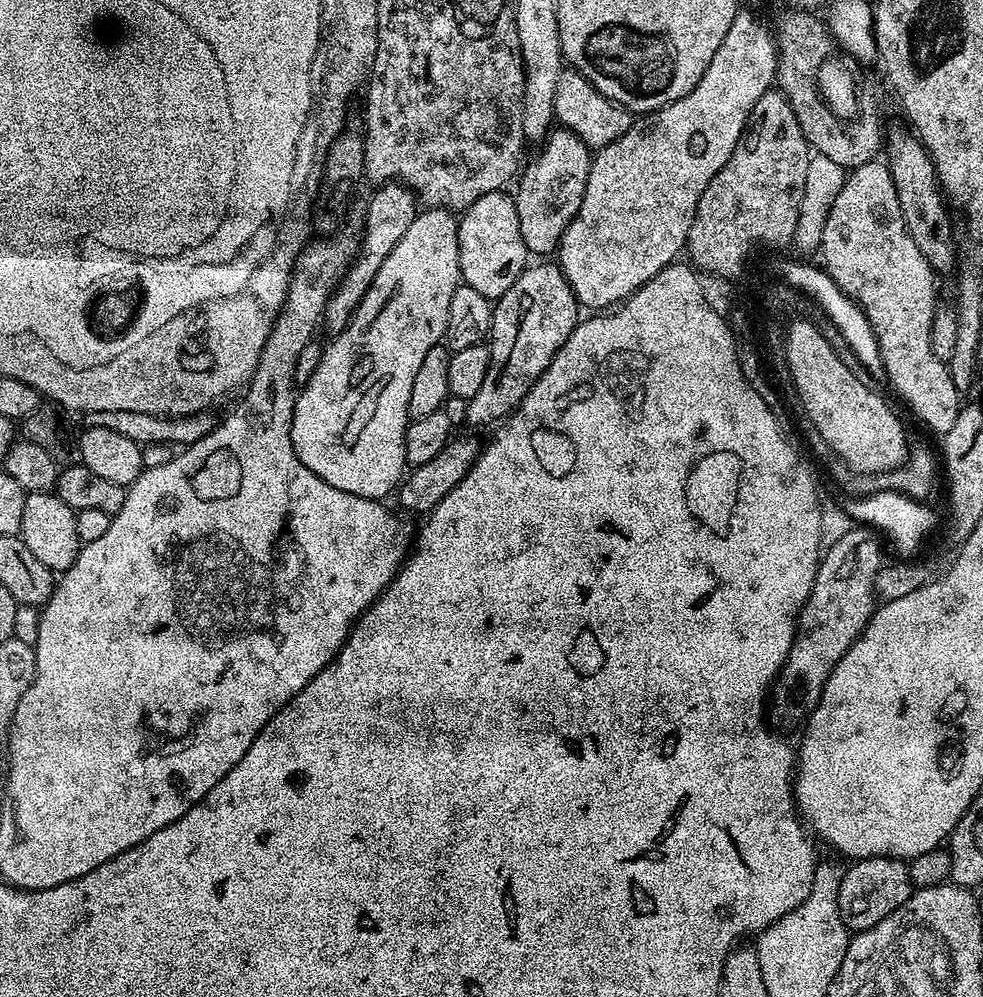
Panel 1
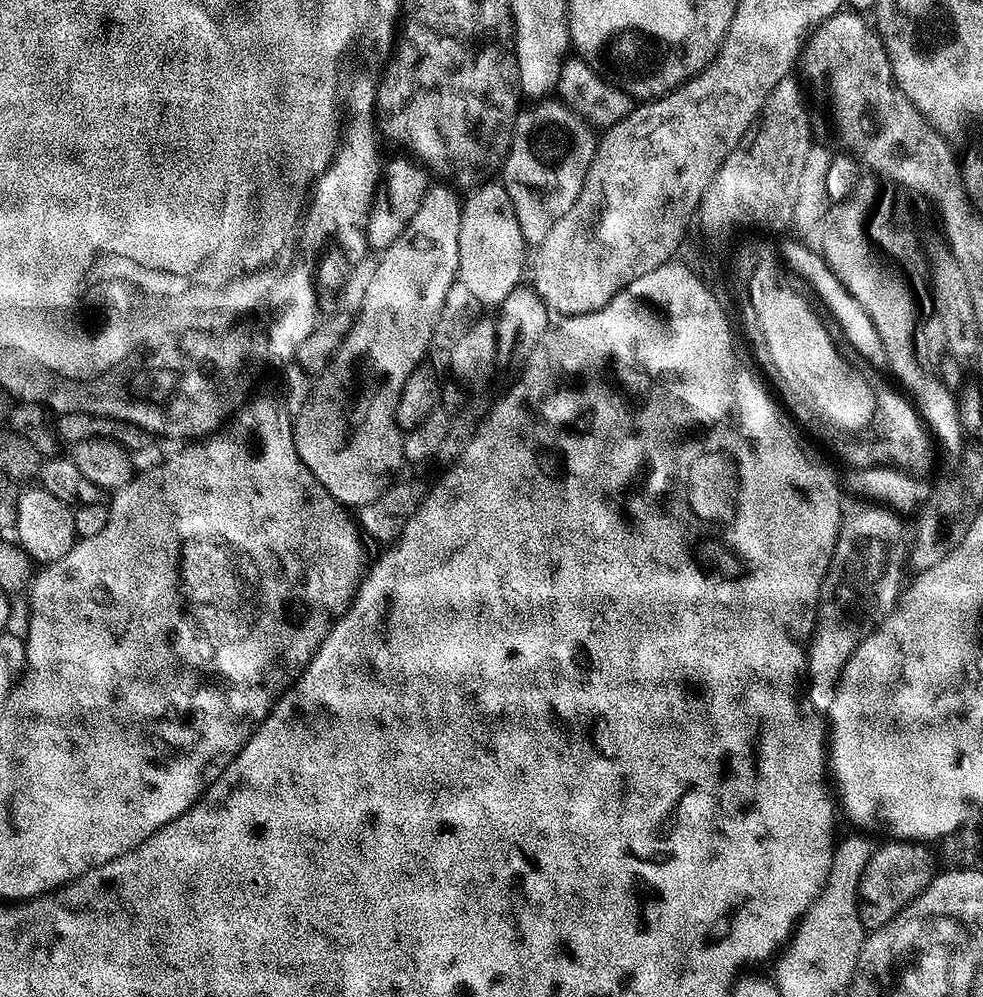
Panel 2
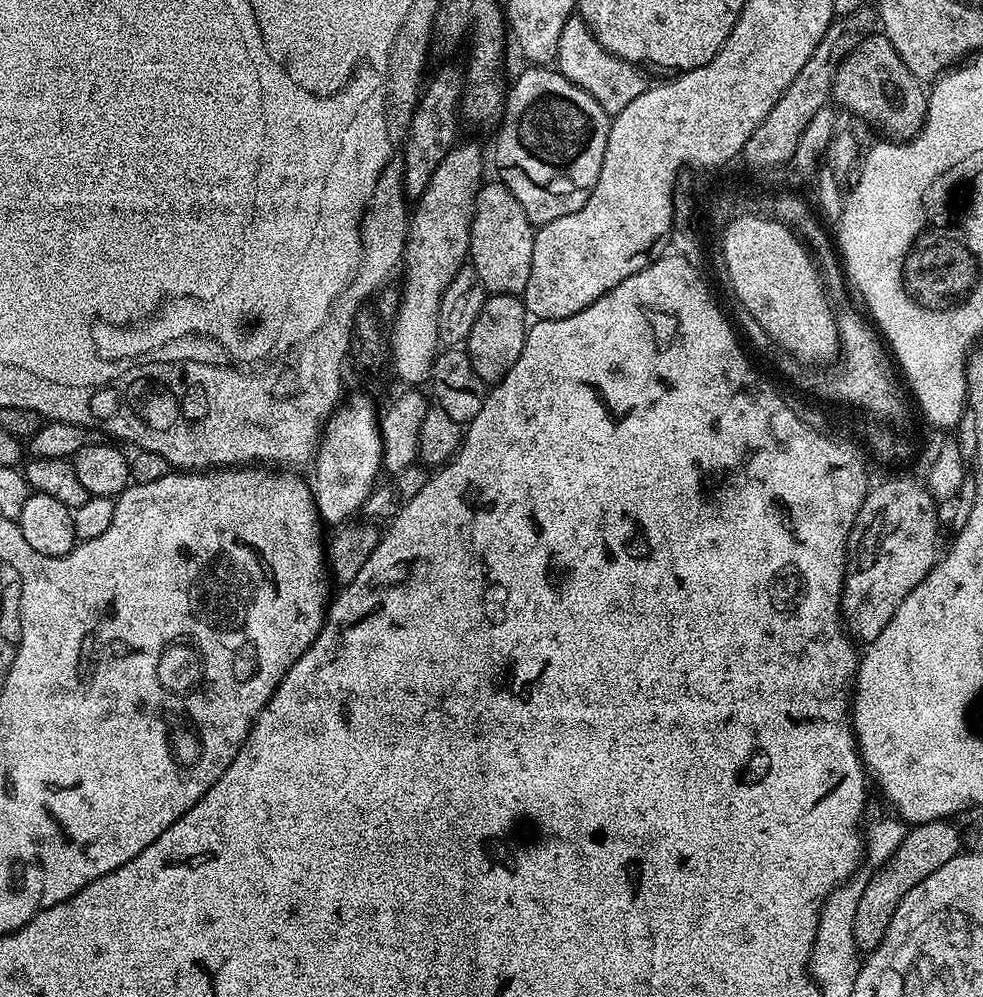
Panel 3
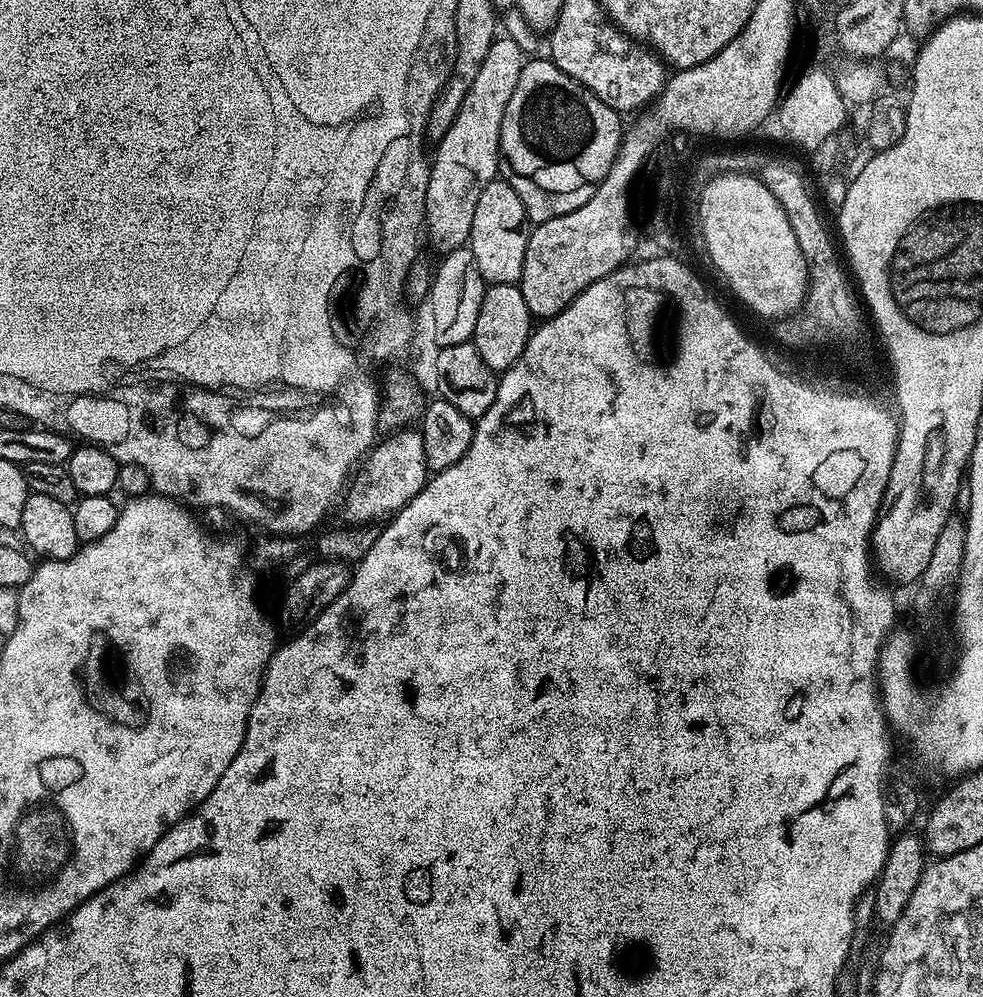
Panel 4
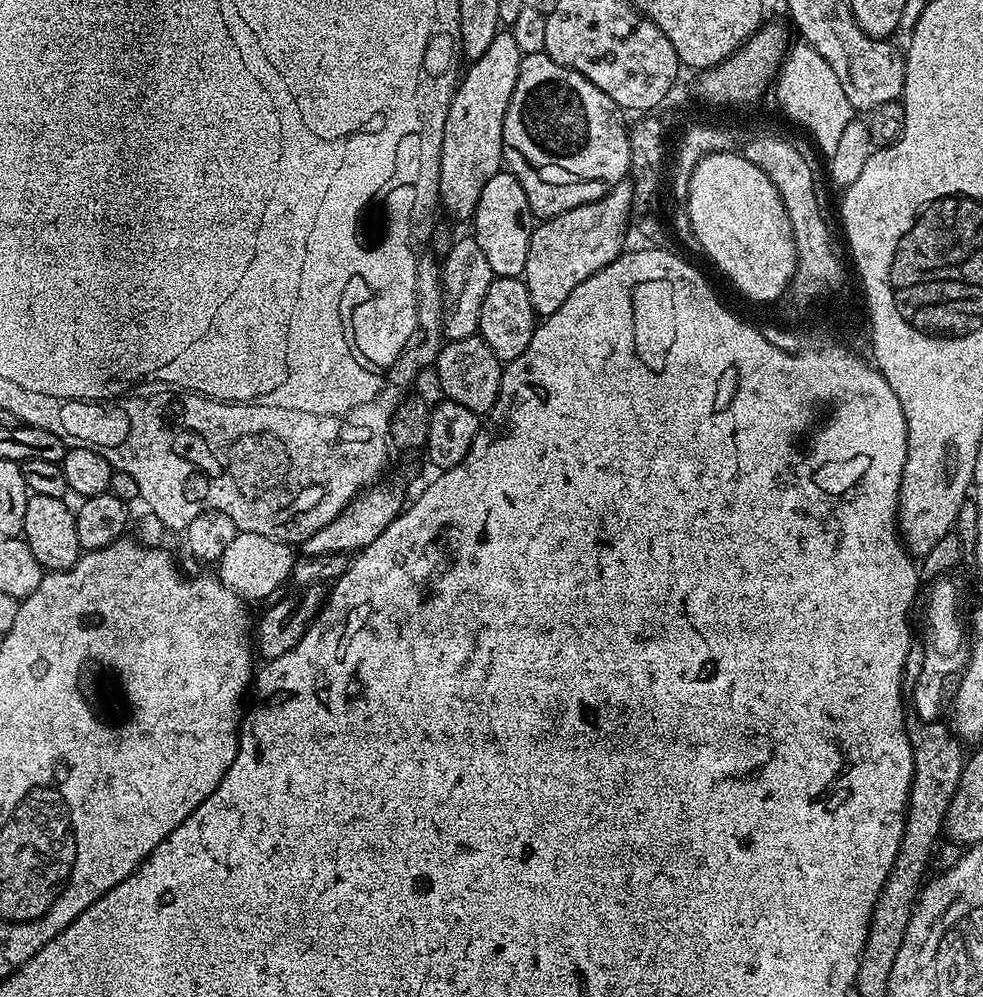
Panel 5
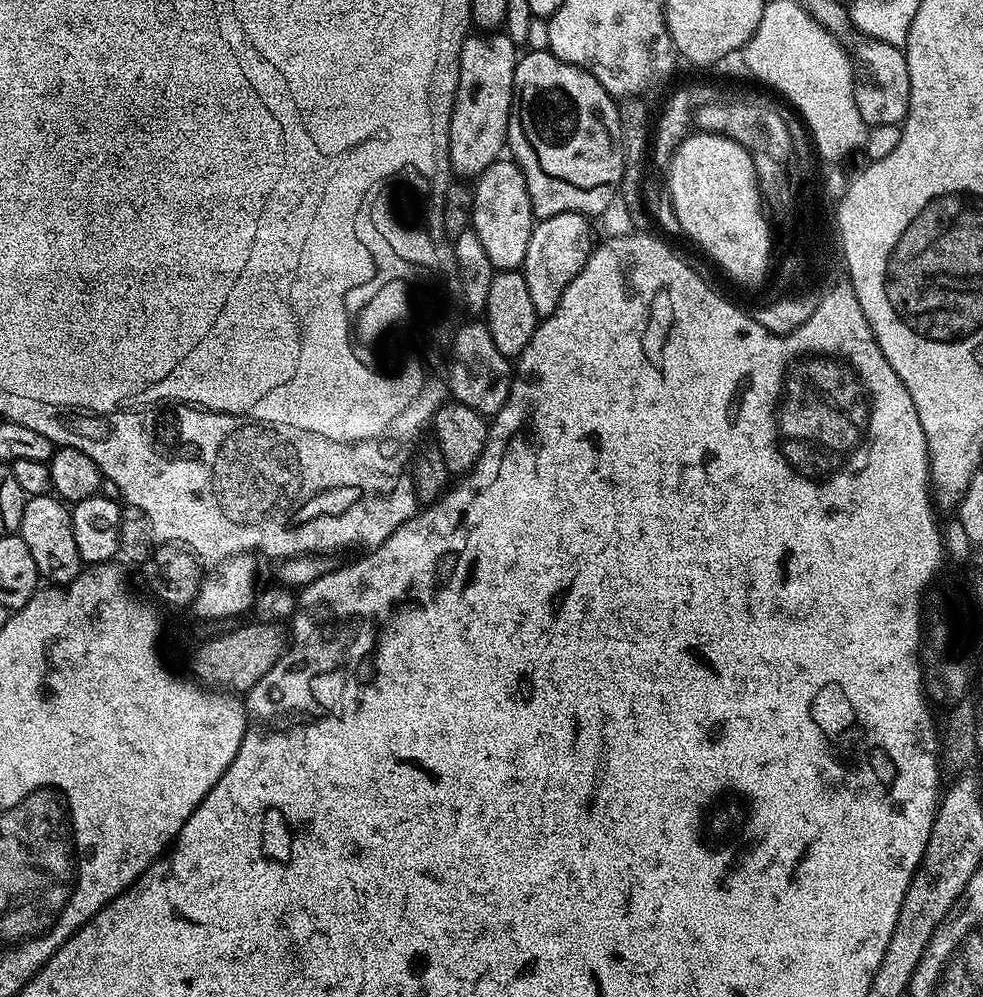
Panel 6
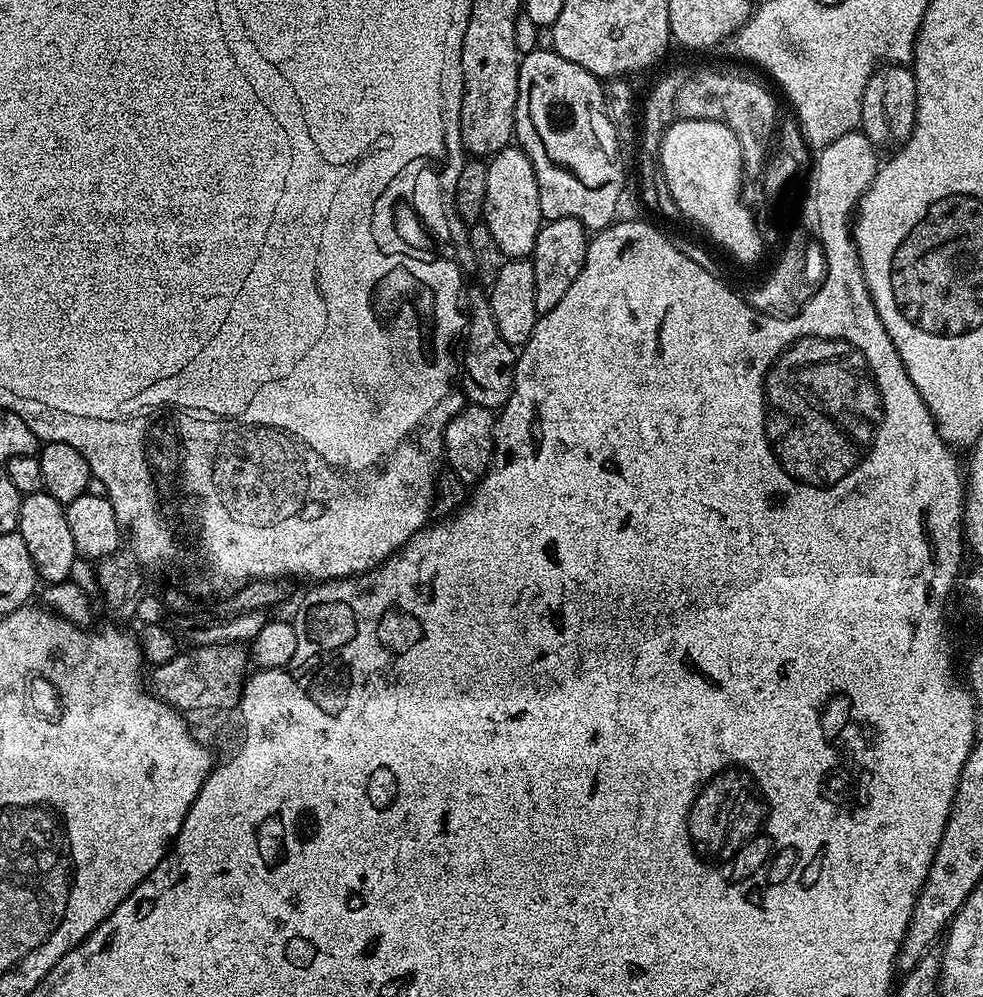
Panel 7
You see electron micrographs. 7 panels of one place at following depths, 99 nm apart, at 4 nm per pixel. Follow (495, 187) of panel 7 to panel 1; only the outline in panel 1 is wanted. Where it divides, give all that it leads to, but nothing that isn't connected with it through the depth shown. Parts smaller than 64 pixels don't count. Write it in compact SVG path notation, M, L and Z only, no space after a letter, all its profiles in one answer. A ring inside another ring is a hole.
M504 190L482 194L478 202L463 209L456 229L461 281L478 290L478 294L490 302L499 300L506 290L510 290L510 286L514 286L530 260L528 247L522 242L522 230L518 226L515 199Z

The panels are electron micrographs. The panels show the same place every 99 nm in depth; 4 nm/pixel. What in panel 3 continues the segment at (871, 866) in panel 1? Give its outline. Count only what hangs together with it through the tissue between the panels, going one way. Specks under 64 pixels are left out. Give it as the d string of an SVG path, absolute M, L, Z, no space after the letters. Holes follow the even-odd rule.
M947 819L911 825L907 829L902 846L898 846L896 853L881 868L869 875L868 885L866 890L862 890L862 899L858 902L858 910L854 914L854 942L857 953L867 954L875 950L882 938L886 938L890 918L894 918L894 910L905 894L914 890L914 886L918 886L922 878L946 866L950 858L961 855L962 832L952 824L955 823Z

